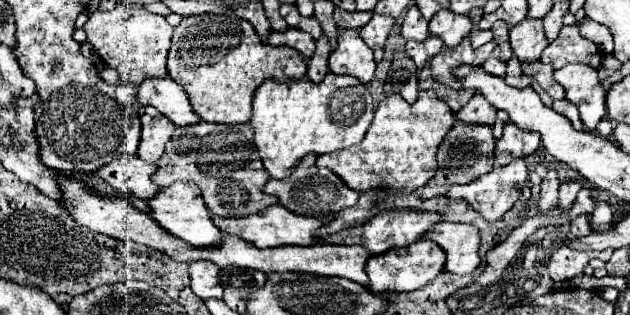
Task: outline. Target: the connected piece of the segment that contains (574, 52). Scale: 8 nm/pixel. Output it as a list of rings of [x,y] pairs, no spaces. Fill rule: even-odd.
[[[576,23],[576,25],[564,25],[560,29],[558,39],[544,49],[540,61],[552,63],[554,69],[560,69],[572,61],[580,61],[598,69],[602,63],[602,51],[596,43],[580,35],[580,23]]]

